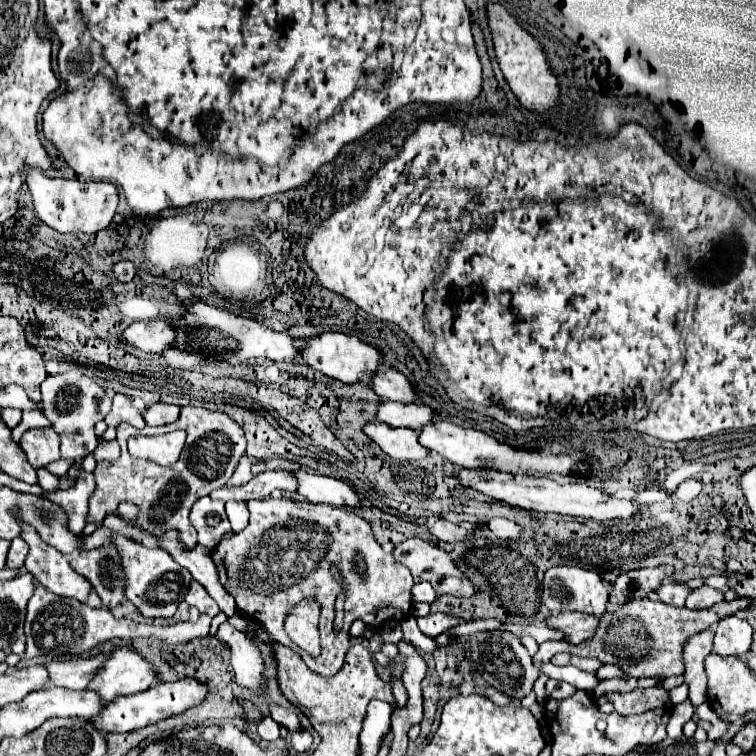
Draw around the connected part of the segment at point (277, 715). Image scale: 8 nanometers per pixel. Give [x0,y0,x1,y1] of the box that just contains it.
[268,706,300,730]

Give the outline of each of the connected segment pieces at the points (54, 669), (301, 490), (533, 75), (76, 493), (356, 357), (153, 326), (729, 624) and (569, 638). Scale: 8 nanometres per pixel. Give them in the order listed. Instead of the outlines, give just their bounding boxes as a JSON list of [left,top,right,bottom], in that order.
[[46,654,108,690],[294,470,358,510],[488,4,558,112],[42,472,94,534],[298,332,382,384],[122,320,174,352],[714,614,752,656],[544,612,598,644]]

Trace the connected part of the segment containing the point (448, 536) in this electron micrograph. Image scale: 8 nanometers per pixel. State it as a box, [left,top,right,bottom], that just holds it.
[430,518,466,540]

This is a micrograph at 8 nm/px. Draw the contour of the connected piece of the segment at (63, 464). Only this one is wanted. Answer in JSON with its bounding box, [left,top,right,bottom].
[45,459,77,477]

